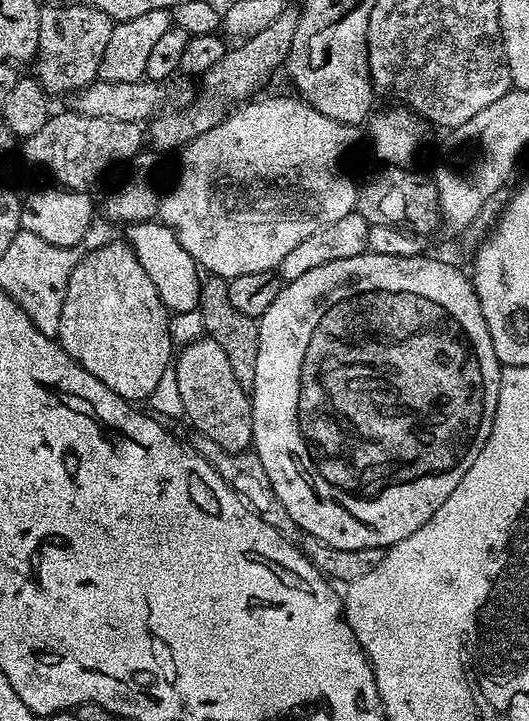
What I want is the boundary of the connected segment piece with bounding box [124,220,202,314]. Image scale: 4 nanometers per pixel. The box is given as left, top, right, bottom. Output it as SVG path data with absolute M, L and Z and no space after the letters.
M158 220L133 222L125 227L125 241L131 246L158 290L159 297L171 313L193 312L199 307L202 276L196 260L190 258L186 250L177 242L177 236Z

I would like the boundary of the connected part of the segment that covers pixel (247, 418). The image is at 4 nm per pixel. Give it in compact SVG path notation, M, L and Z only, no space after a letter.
M207 334L189 340L175 357L174 371L178 392L182 394L184 416L196 427L195 431L218 442L225 450L249 451L252 448L252 398L249 389L234 378L230 358L226 358L222 346Z

